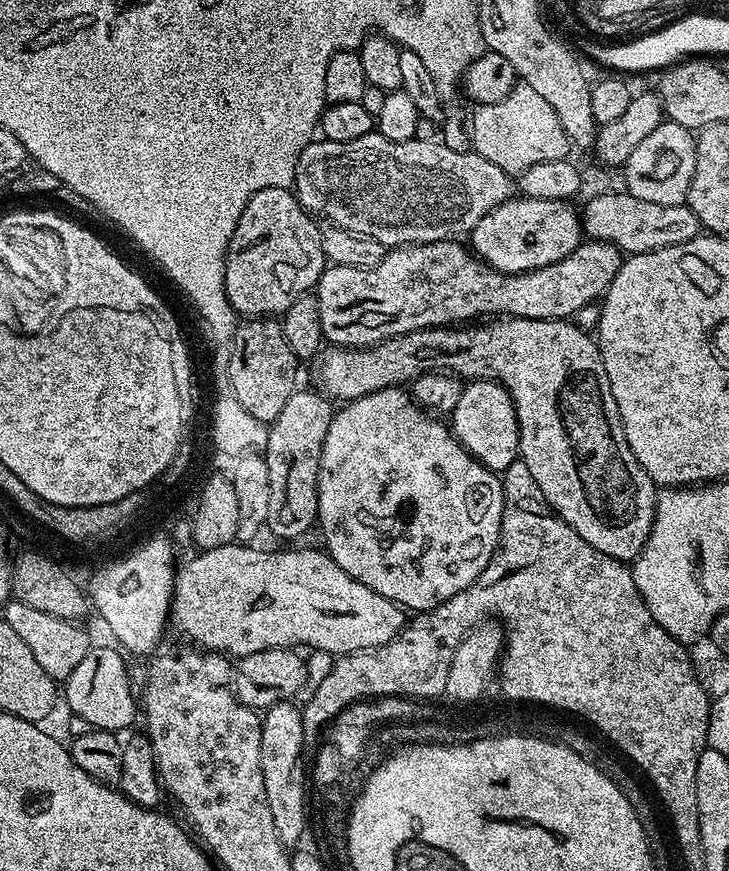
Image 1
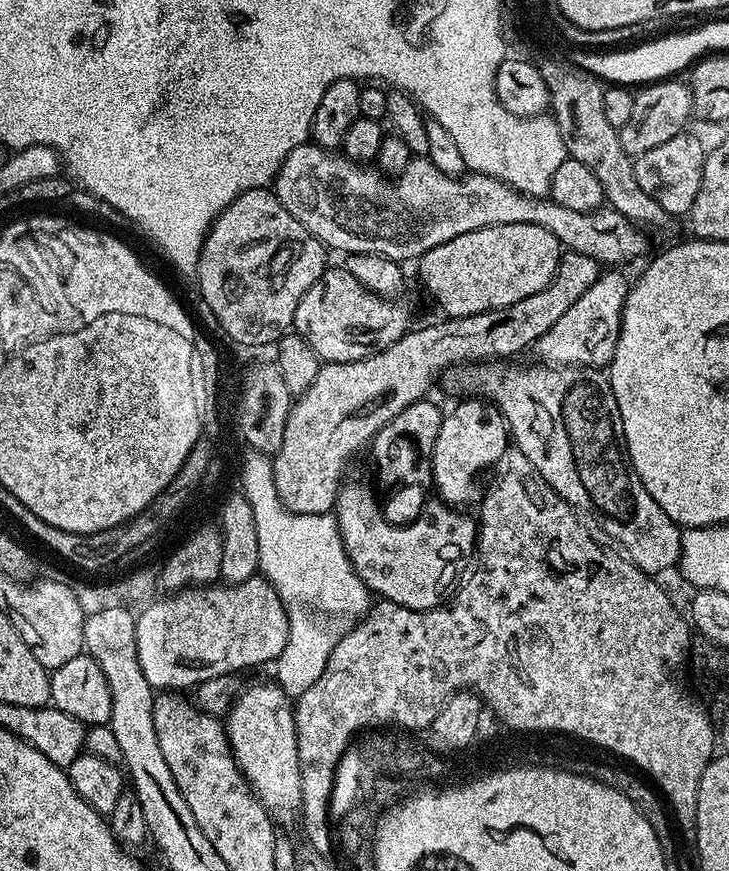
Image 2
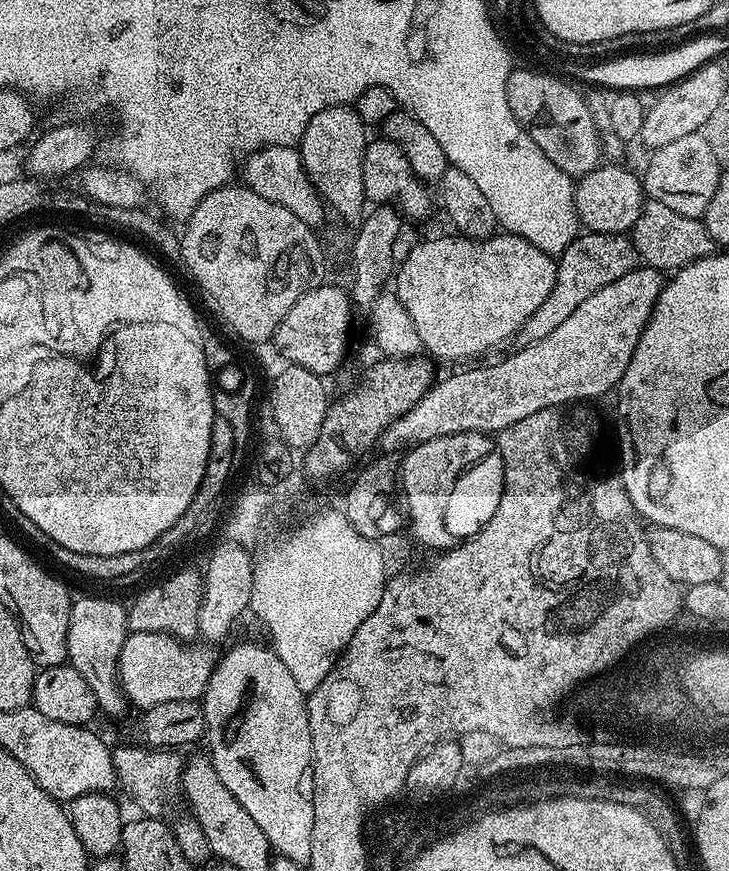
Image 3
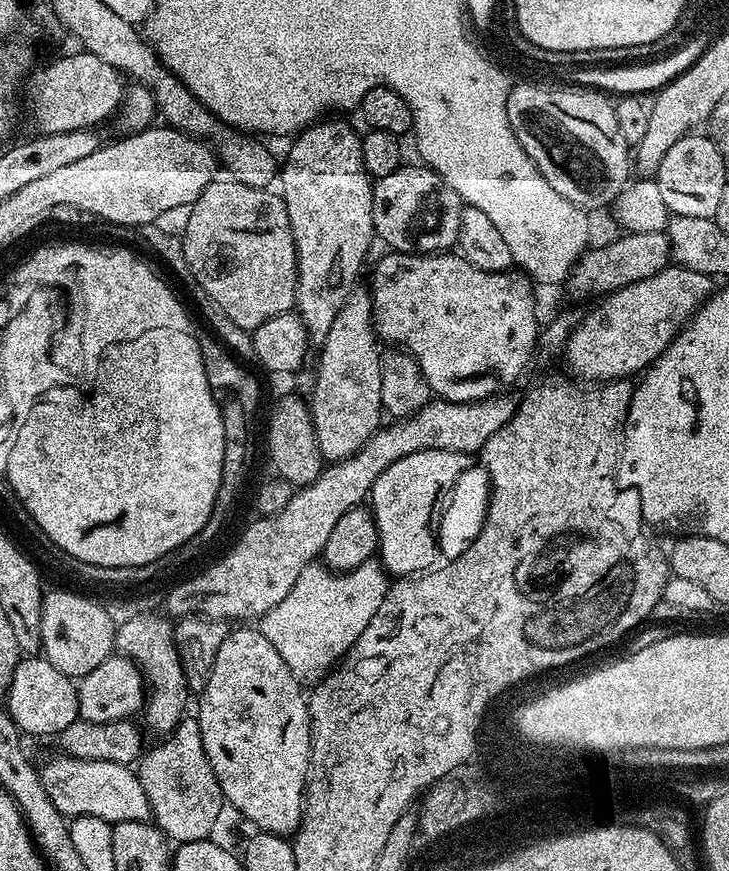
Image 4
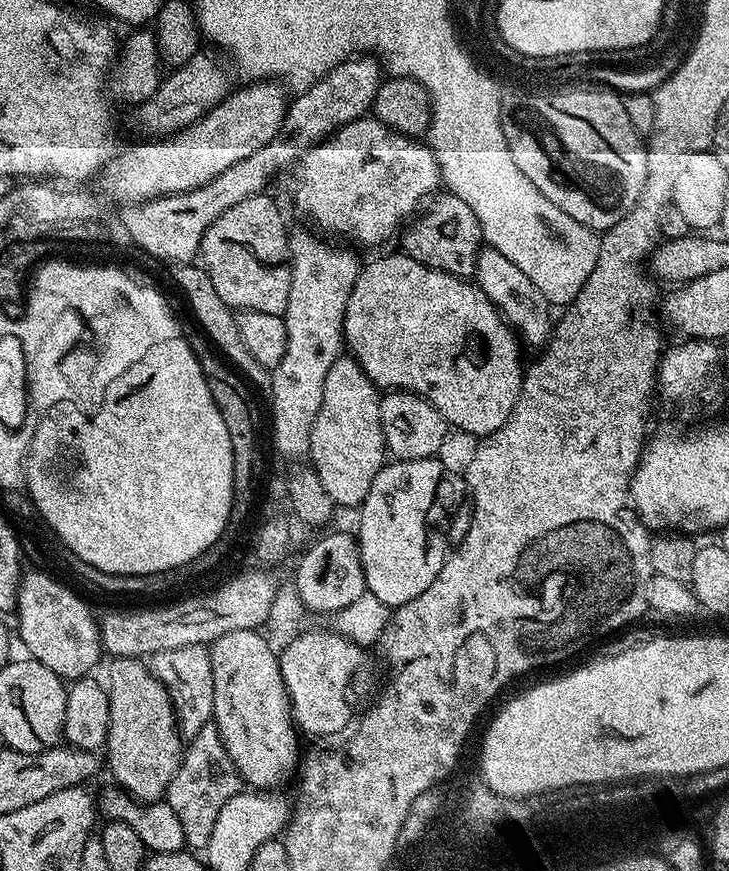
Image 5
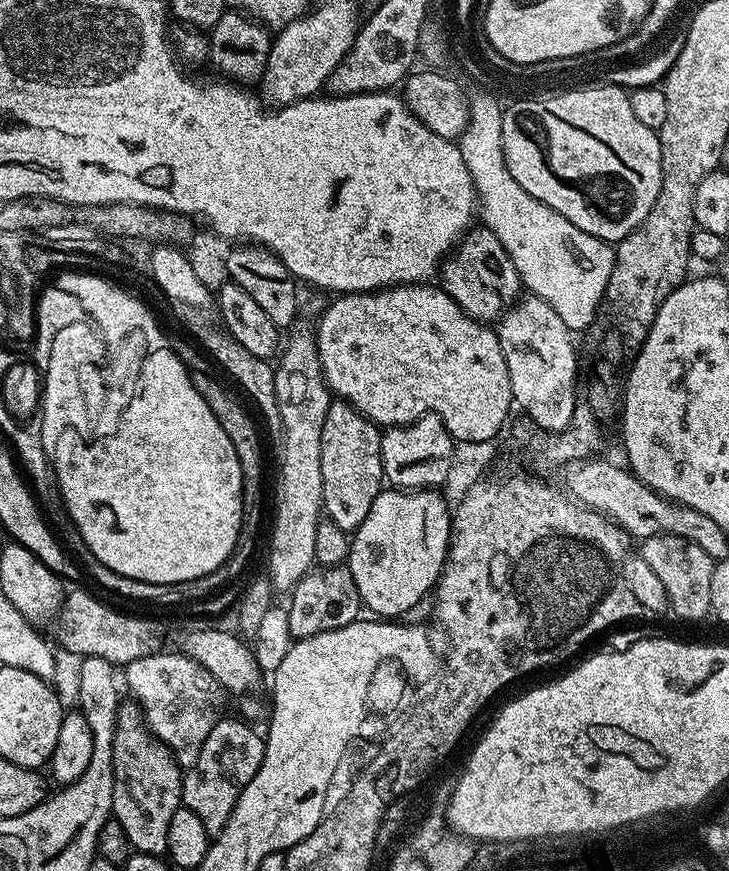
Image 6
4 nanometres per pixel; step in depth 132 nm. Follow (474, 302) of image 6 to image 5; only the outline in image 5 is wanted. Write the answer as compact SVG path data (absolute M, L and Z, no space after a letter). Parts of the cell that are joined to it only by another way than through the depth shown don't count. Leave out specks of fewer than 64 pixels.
M445 191L444 196L440 195L433 195L423 211L403 229L403 255L414 258L414 262L422 262L422 266L430 266L446 274L475 277L478 254L484 244L482 226L478 218L474 218L474 210L470 210L462 198L449 191Z

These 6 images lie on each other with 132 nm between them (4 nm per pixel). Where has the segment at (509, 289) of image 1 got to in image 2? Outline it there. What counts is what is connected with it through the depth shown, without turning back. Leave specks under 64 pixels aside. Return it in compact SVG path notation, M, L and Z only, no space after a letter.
M328 266L318 278L318 282L314 282L310 290L306 290L302 302L298 302L294 328L321 361L330 364L354 362L381 352L386 346L398 342L398 338L402 338L405 332L409 331L408 312L402 305L396 303L400 302L392 298L376 296L370 290L366 290L366 286L362 286L362 282L358 282L358 278L354 278L354 274L350 274L347 267Z

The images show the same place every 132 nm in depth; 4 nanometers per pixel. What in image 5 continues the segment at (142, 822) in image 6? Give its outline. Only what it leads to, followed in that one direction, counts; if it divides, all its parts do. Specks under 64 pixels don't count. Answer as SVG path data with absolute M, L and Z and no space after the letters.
M117 656L107 662L106 691L110 710L107 771L108 768L112 771L115 787L124 789L133 800L143 805L163 801L174 774L178 774L186 747L168 687L152 674L151 667L143 659Z

